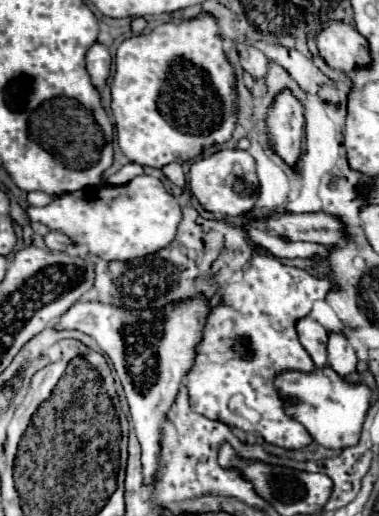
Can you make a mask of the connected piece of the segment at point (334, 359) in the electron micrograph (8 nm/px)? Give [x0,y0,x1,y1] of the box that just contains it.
[328,335,356,377]

